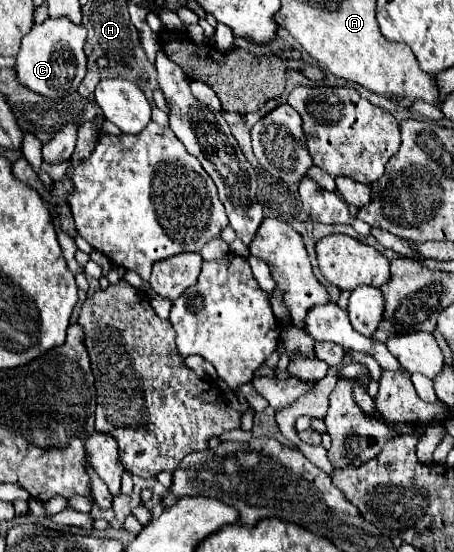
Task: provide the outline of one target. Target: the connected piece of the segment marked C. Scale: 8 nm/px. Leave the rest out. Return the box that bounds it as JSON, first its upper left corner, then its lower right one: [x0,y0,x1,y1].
[17,19,87,97]

